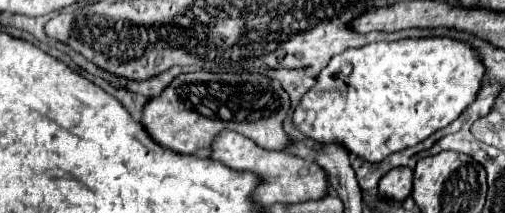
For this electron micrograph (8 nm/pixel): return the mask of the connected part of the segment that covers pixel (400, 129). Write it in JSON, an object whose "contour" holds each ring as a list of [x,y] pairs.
{"contour":[[[449,37],[369,43],[359,49],[347,49],[345,53],[333,57],[319,73],[317,83],[301,97],[291,121],[305,137],[313,139],[315,143],[337,143],[363,161],[381,163],[391,153],[421,143],[457,119],[461,111],[477,97],[477,87],[481,87],[483,73],[485,69],[481,67],[477,53],[467,43]]]}

